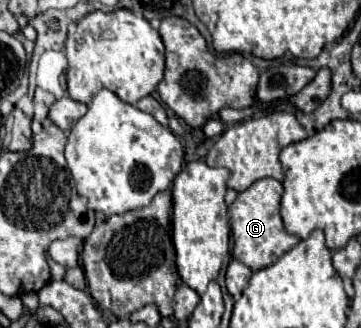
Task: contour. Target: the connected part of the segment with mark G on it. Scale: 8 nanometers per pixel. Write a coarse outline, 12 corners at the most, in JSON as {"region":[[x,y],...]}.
{"region":[[259,179],[227,211],[233,257],[251,271],[299,243],[283,185]]}

